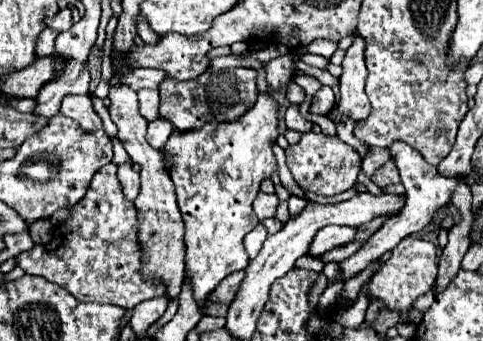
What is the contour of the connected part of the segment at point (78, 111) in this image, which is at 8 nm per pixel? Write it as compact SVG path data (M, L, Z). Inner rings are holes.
M85 94L85 96L65 96L63 102L61 102L61 110L59 110L63 116L67 118L73 118L77 122L81 122L81 126L85 126L87 130L99 130L103 128L103 122L101 118L95 114L93 110L93 102L91 98Z

